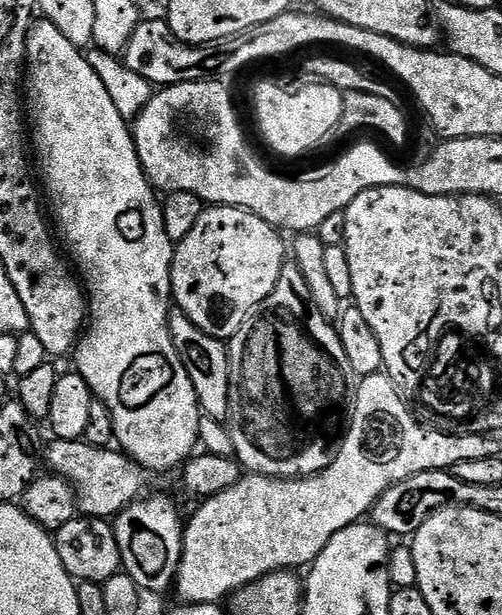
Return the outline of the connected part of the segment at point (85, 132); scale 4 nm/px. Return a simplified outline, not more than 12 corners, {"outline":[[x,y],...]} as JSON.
{"outline":[[52,21],[24,107],[88,296],[76,374],[143,471],[199,446],[176,244],[128,120]]}

